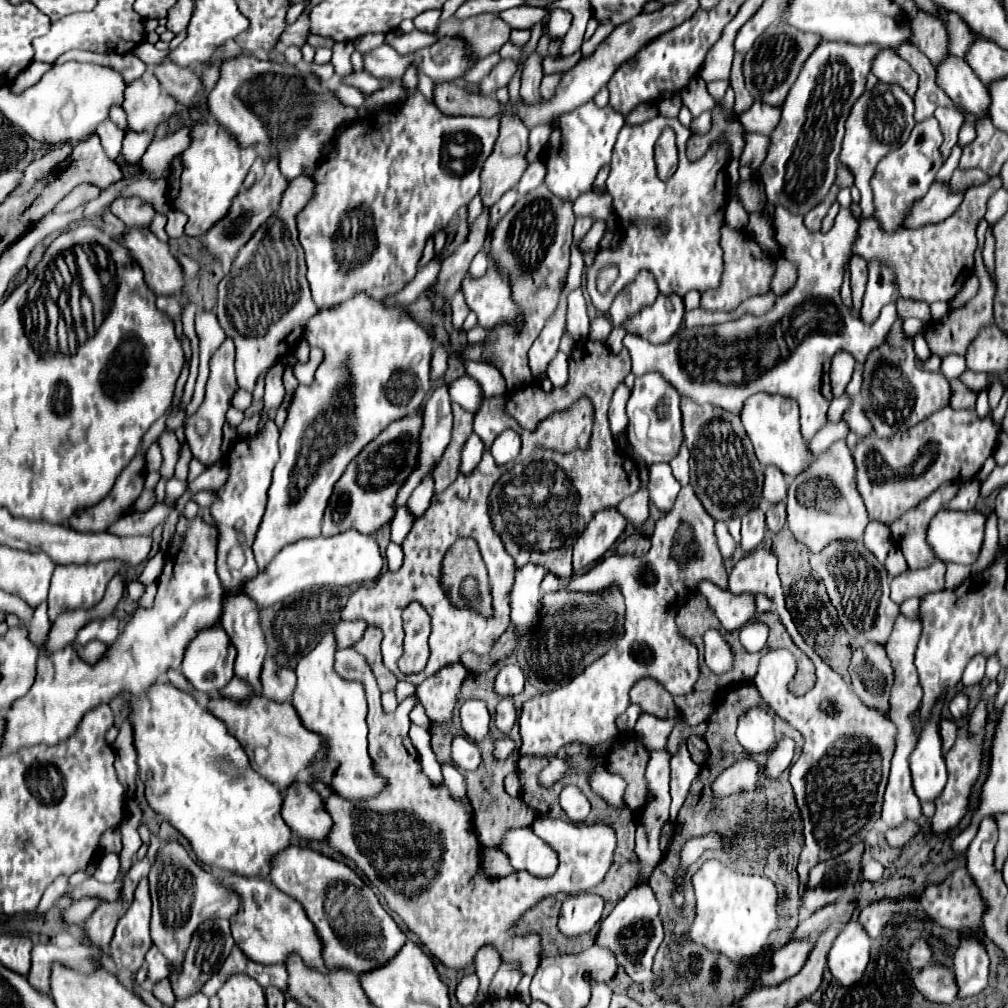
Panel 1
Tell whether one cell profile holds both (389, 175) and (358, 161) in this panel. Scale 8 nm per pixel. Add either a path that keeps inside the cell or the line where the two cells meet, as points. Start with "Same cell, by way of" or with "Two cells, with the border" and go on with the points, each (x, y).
Same cell, by way of (373, 170)

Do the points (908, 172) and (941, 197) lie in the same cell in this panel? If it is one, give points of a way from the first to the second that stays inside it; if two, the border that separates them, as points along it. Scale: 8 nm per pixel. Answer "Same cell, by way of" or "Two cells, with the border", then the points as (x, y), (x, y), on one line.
Two cells, with the border (902, 227), (904, 215), (908, 213), (908, 209), (910, 209), (910, 207), (913, 205), (913, 202), (927, 194), (929, 188), (935, 184)

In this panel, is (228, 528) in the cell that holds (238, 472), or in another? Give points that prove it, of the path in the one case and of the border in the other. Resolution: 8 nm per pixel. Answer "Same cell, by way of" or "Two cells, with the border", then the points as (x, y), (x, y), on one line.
Same cell, by way of (228, 502)

